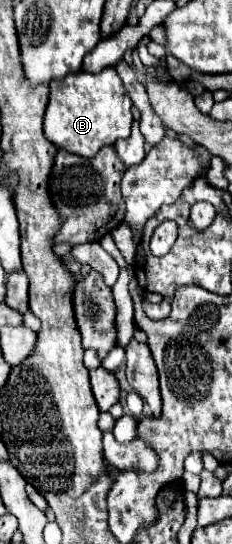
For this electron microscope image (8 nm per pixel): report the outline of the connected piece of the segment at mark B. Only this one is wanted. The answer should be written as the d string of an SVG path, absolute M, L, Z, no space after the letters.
M105 68L97 74L67 74L61 82L51 82L49 88L51 96L45 110L45 136L57 148L83 158L93 158L103 146L111 146L119 138L129 138L133 102L129 94L125 94L125 86L113 68Z

